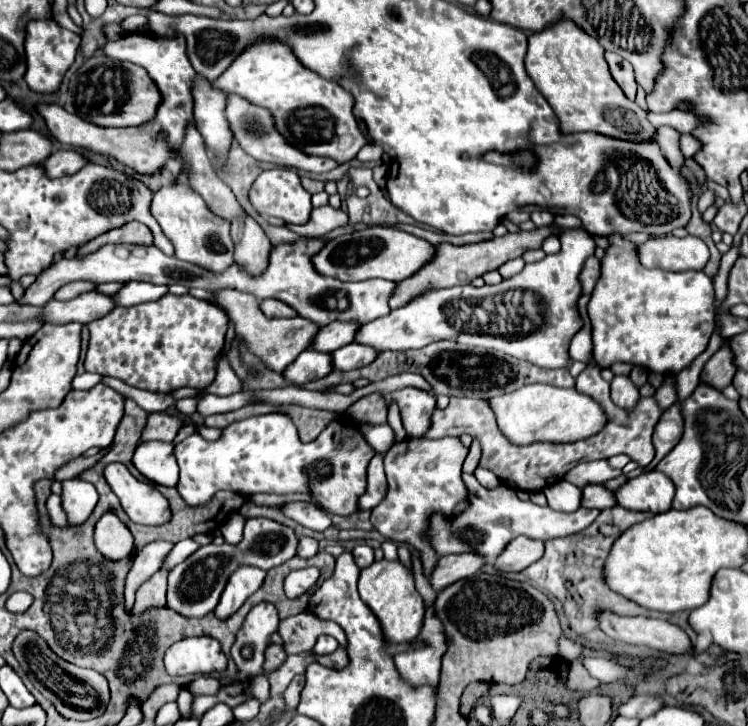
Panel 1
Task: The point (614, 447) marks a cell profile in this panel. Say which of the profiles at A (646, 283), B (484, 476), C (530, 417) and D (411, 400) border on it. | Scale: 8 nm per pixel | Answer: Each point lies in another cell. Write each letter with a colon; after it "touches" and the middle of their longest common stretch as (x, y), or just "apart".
A: touches (596, 364)
B: touches (492, 472)
C: touches (551, 442)
D: touches (431, 421)

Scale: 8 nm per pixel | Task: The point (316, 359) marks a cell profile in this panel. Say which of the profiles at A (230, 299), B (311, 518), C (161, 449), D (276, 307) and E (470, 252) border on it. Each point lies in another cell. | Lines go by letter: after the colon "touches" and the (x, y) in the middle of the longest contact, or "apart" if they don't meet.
A: touches (293, 360)
B: apart
C: apart
D: apart
E: apart

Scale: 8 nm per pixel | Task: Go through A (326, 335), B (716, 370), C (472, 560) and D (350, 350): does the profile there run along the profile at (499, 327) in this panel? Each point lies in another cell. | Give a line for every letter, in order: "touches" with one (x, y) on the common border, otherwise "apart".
A: touches (355, 332)
B: apart
C: apart
D: touches (366, 345)

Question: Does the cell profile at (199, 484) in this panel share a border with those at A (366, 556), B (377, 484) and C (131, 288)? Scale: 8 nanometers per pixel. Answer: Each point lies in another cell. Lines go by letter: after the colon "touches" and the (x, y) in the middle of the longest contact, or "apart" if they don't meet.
A: apart
B: touches (366, 482)
C: apart

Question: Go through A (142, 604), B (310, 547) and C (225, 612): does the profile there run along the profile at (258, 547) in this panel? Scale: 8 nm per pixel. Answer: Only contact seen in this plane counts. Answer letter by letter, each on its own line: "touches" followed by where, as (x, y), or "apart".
A: touches (166, 589)
B: touches (296, 546)
C: touches (230, 577)

